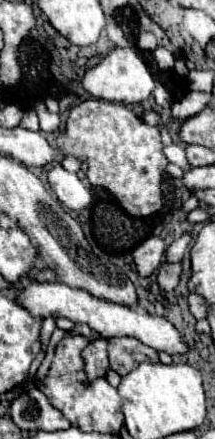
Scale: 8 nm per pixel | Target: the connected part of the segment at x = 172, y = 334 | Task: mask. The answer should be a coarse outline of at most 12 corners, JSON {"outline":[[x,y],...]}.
{"outline":[[30,283],[18,303],[38,317],[128,335],[156,351],[190,351],[166,317],[82,289]]}

